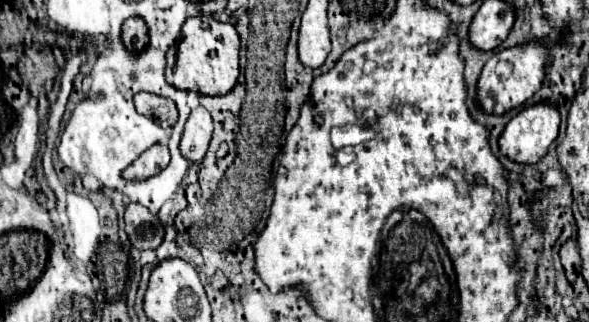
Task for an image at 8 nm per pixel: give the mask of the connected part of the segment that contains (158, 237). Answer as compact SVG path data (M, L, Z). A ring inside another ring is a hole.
M129 203L125 211L125 229L137 249L157 249L163 243L165 229L157 215L139 203Z

